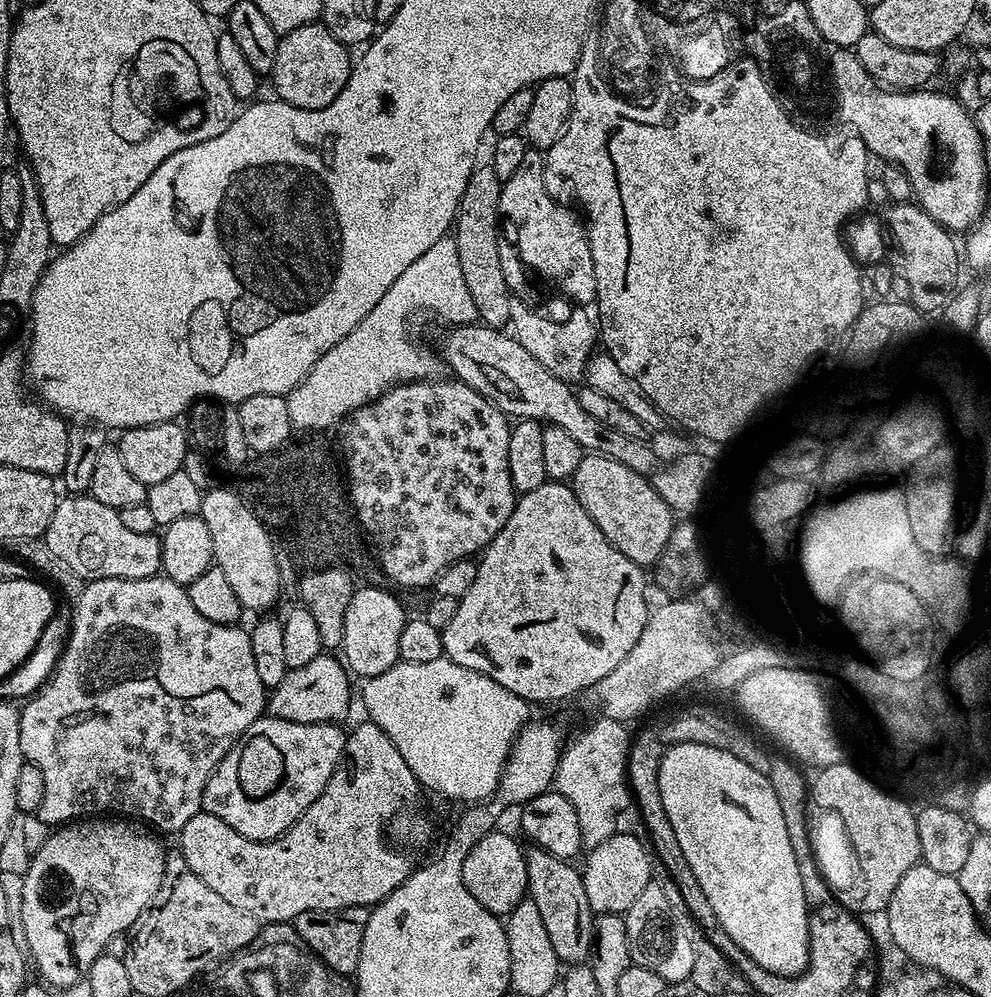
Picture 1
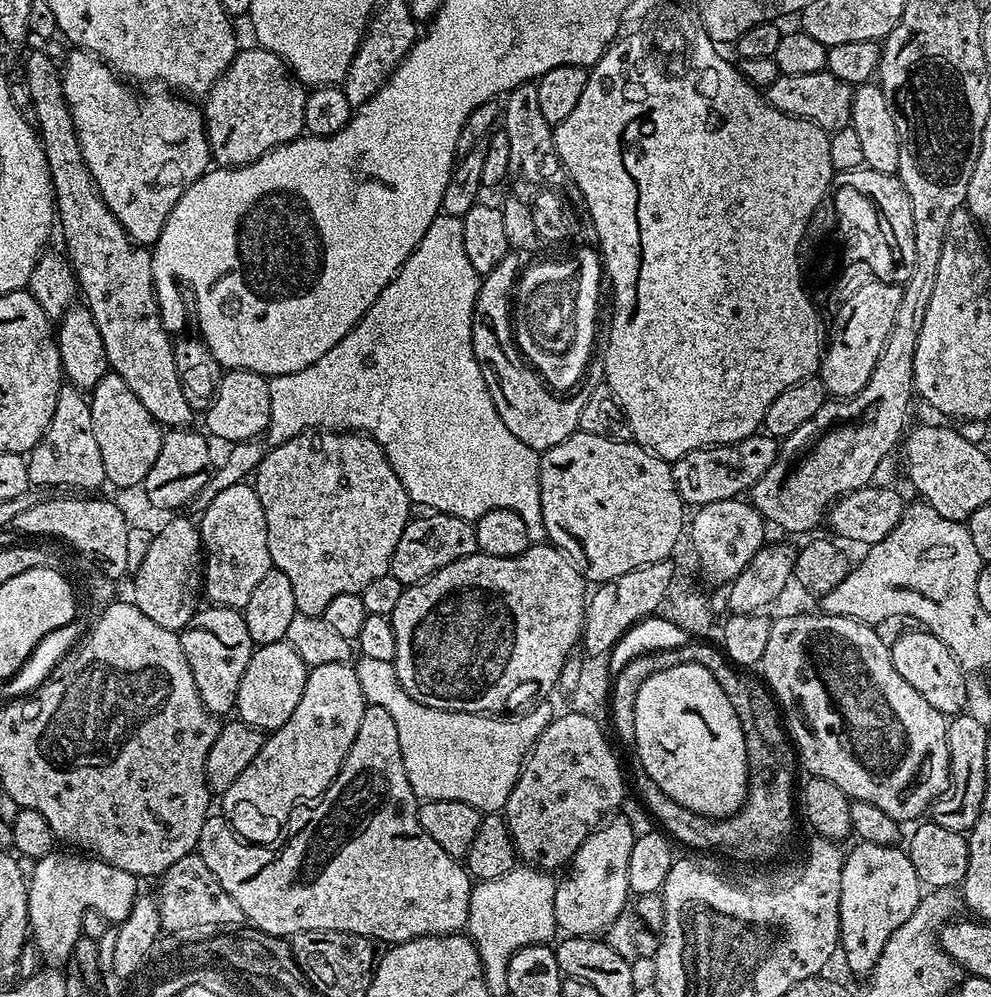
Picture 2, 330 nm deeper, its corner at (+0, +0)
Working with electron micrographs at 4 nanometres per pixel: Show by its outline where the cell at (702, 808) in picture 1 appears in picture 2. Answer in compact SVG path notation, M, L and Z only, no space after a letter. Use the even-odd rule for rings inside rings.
M679 664L670 666L658 674L650 674L646 682L642 682L642 690L638 690L638 698L634 702L634 722L631 724L632 735L634 737L634 749L636 756L640 759L643 775L649 776L678 806L686 806L686 810L694 810L700 816L710 816L713 818L723 818L732 816L744 805L744 799L748 797L748 751L746 750L746 725L738 720L738 714L734 714L734 706L730 706L730 698L726 698L726 690L718 686L718 678L706 670L706 666L697 664Z

